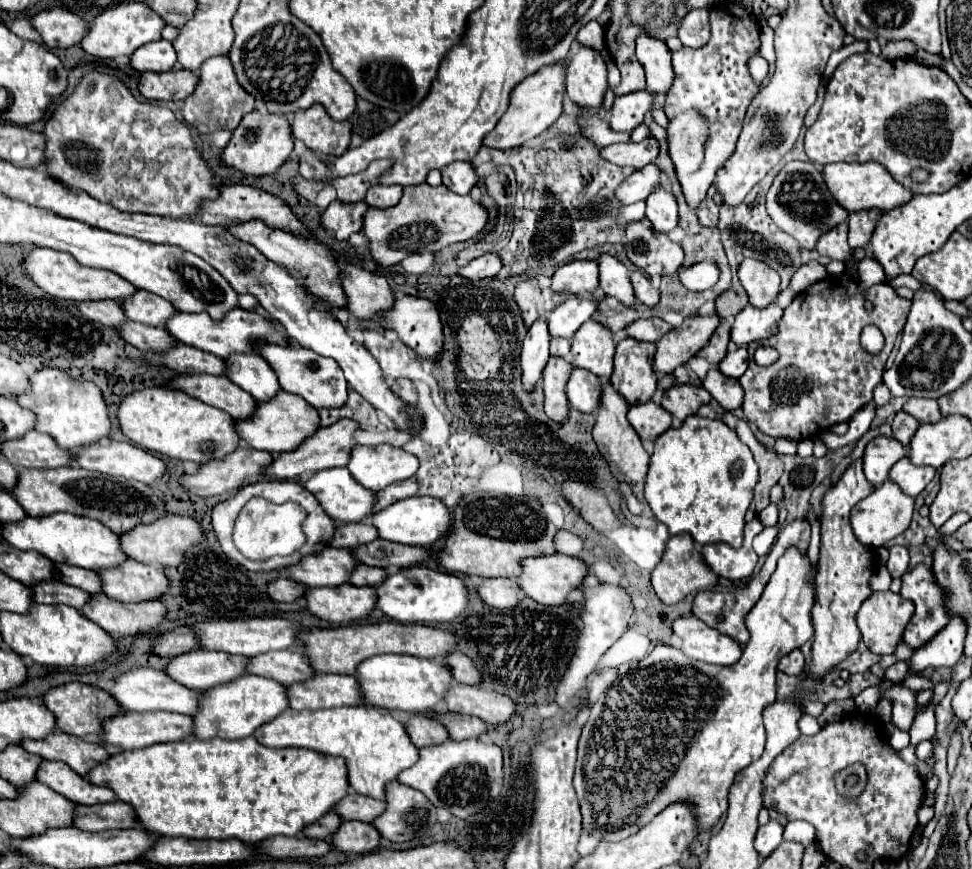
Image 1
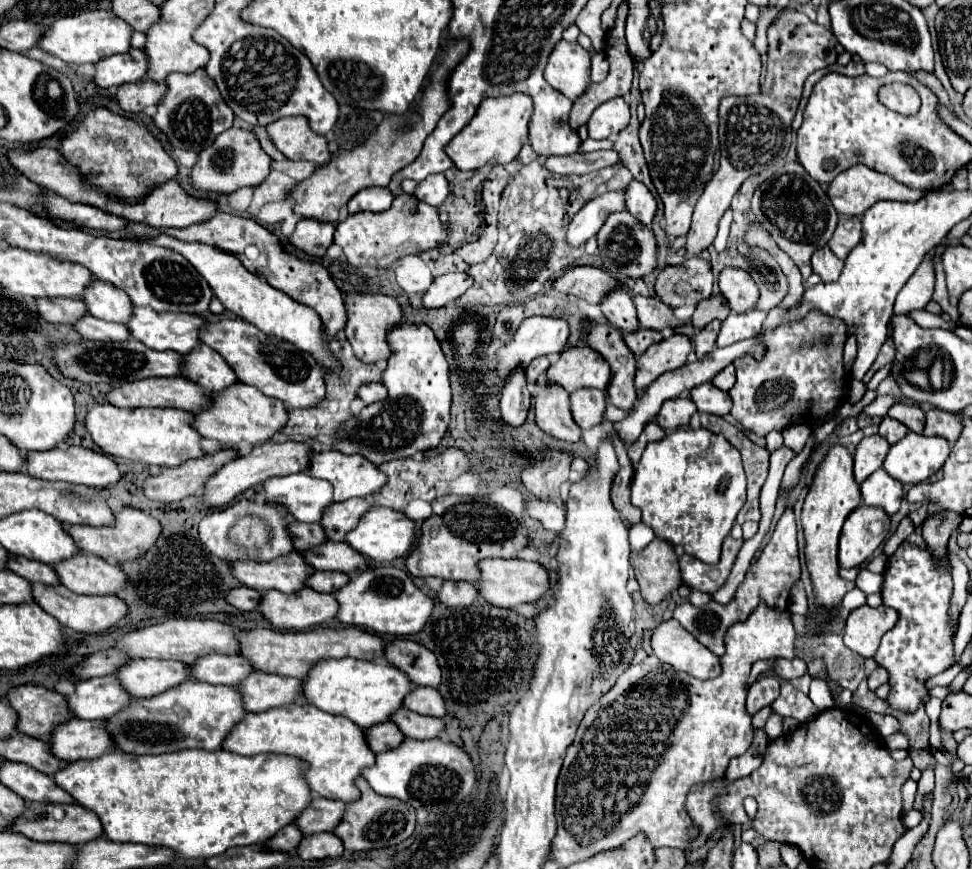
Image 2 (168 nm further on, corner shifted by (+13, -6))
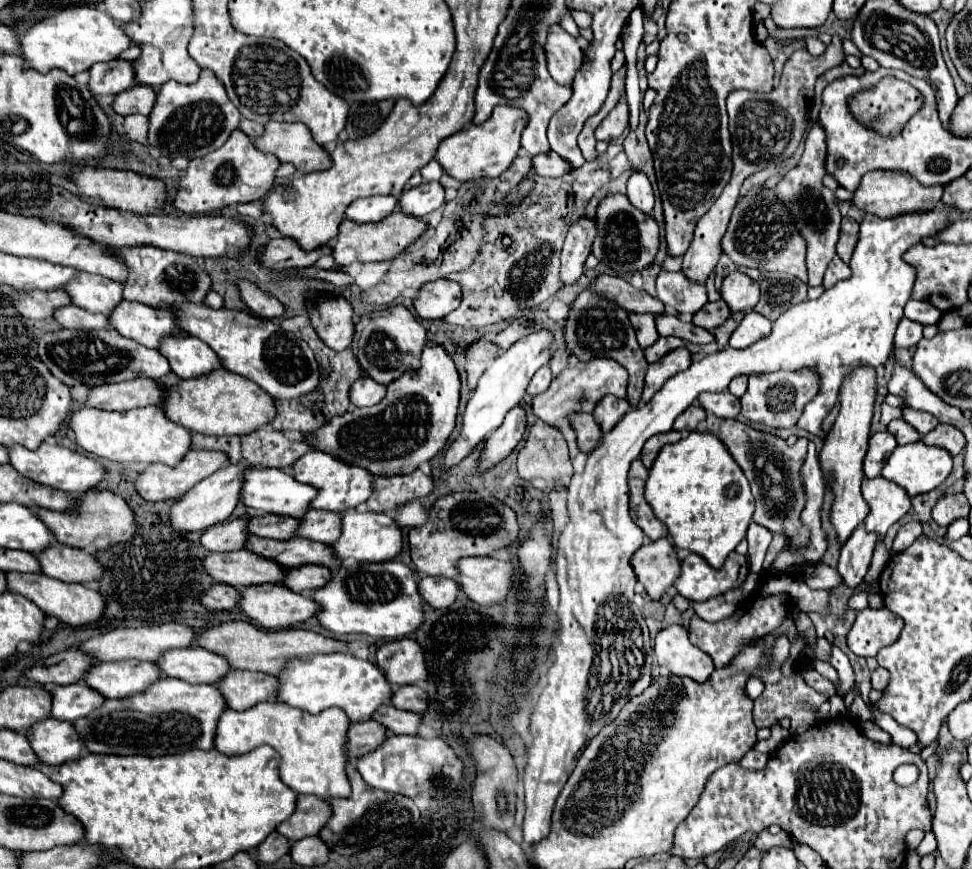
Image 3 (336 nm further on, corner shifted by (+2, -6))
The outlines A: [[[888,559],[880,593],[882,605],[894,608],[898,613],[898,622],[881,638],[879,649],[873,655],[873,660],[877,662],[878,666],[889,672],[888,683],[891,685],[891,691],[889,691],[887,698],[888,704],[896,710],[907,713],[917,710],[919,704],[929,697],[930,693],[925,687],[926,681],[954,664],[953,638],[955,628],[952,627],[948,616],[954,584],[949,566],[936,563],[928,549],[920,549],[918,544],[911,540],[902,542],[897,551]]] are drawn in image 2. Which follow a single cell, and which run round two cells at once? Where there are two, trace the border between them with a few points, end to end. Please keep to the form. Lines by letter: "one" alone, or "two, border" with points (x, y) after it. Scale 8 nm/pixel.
A: one

